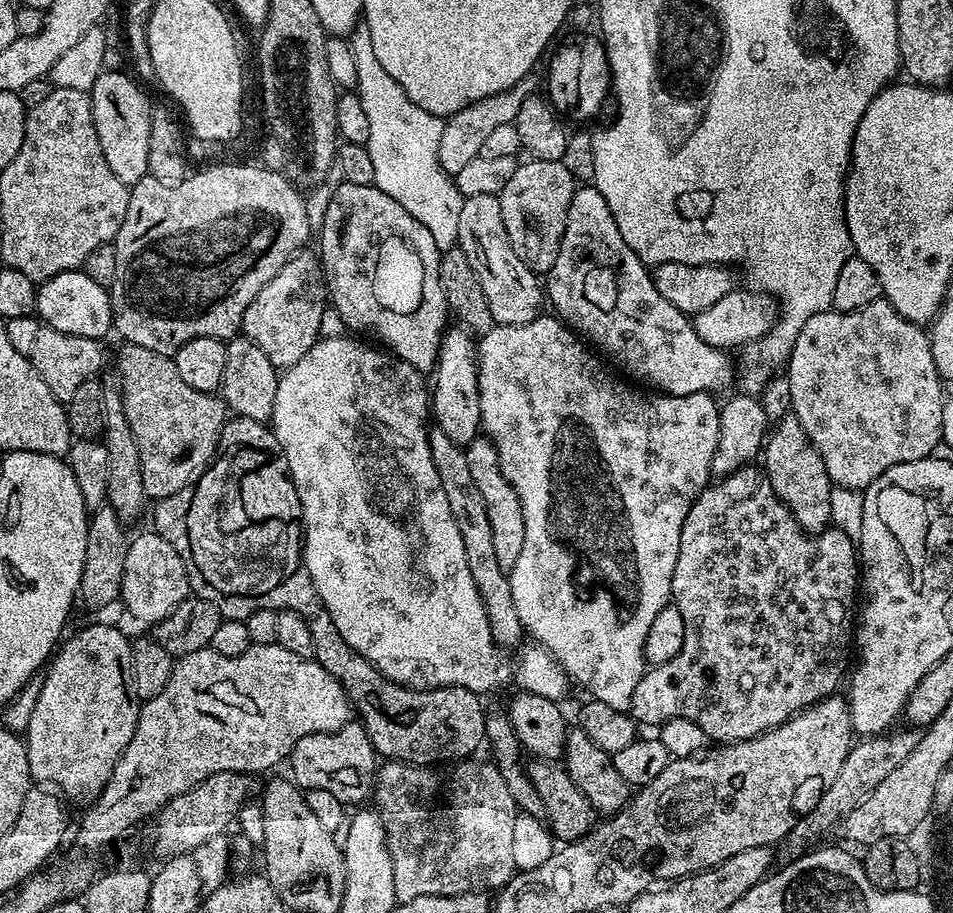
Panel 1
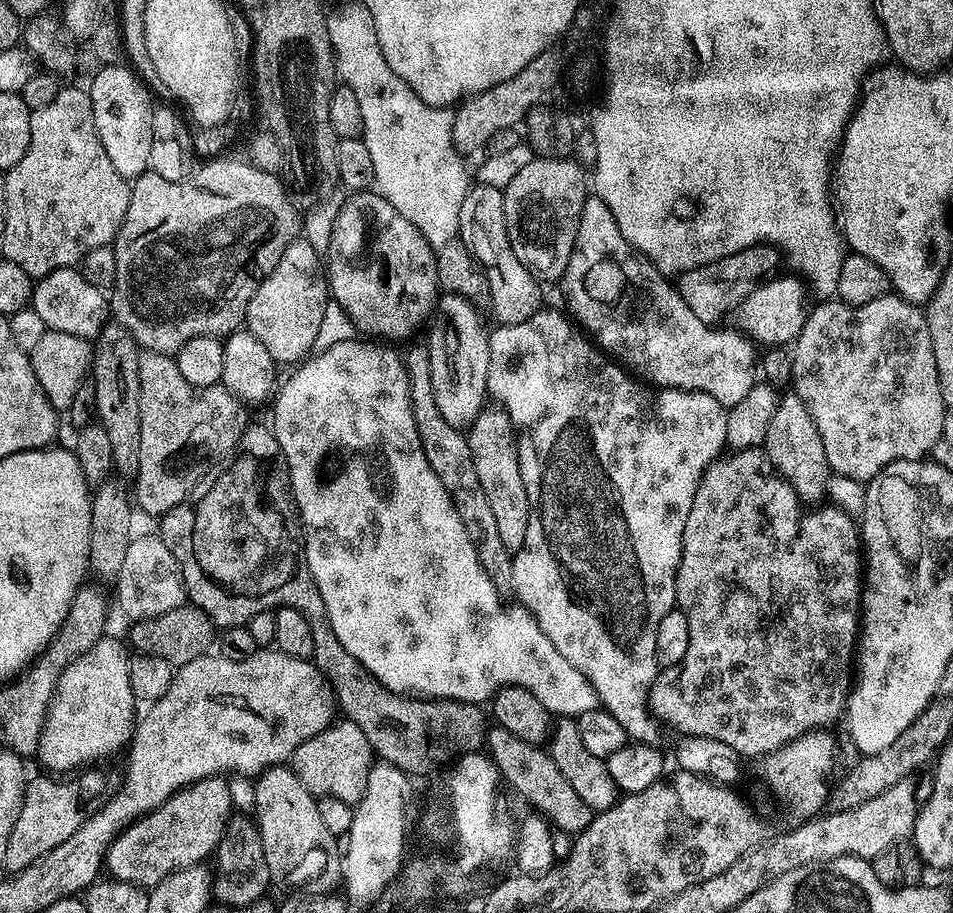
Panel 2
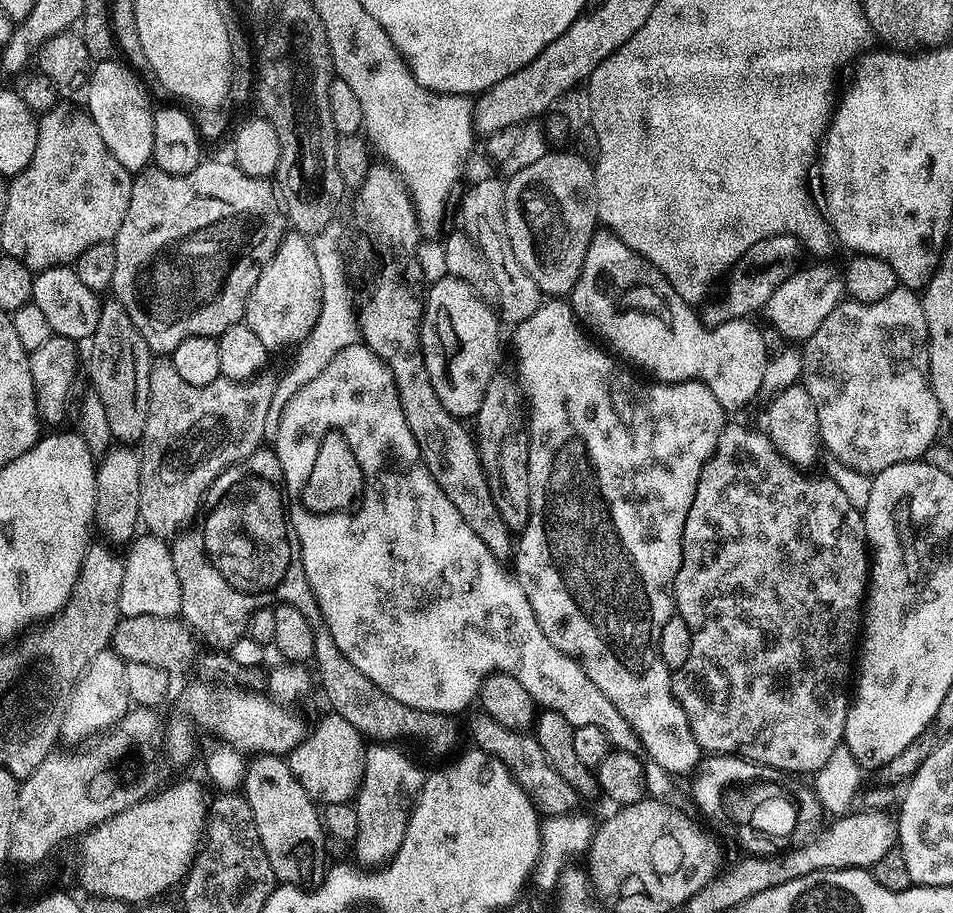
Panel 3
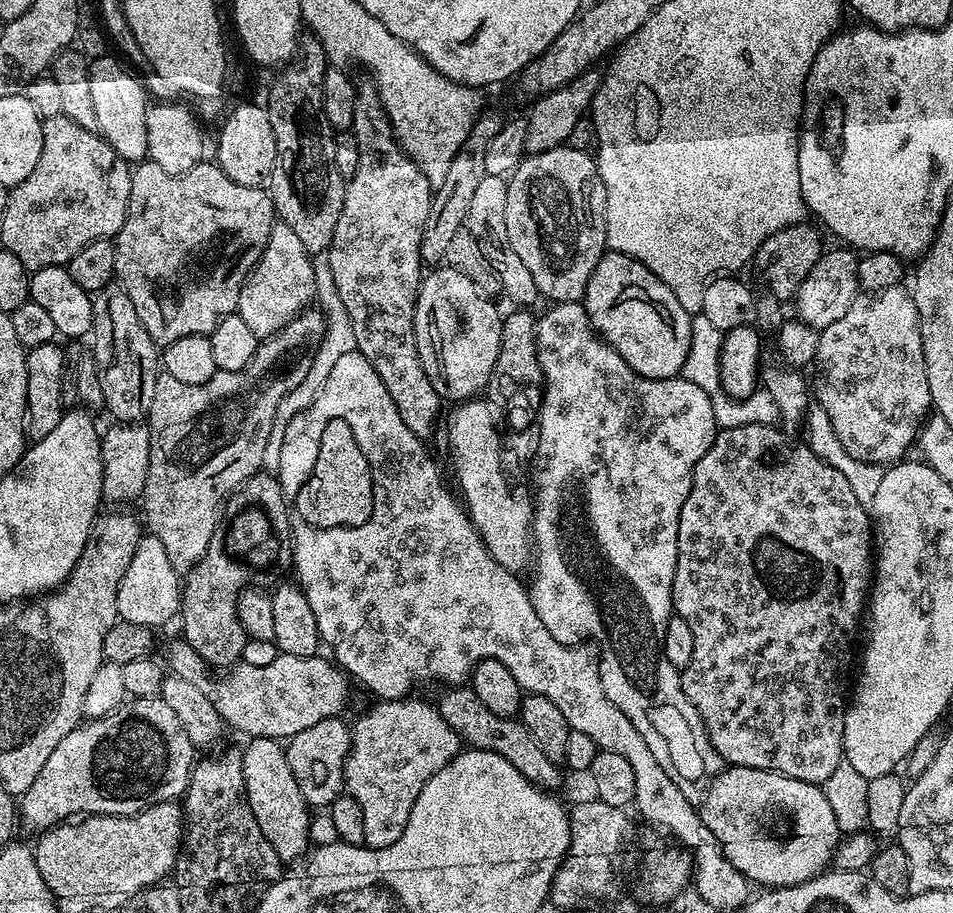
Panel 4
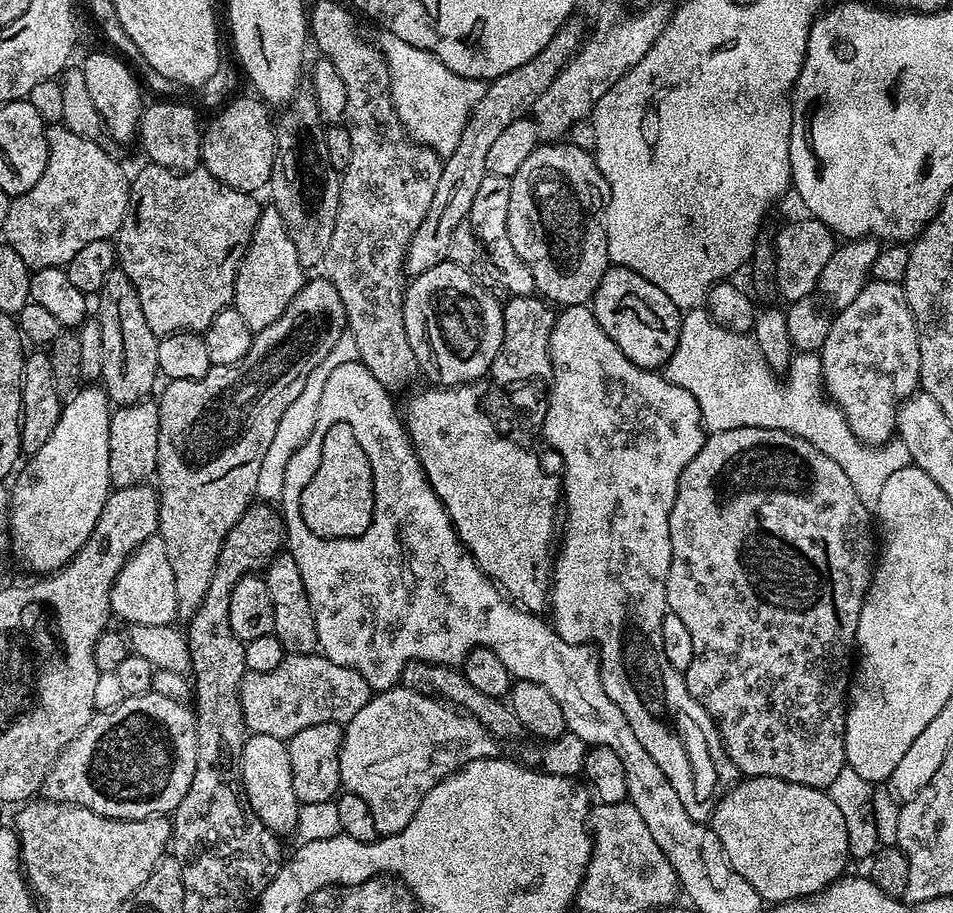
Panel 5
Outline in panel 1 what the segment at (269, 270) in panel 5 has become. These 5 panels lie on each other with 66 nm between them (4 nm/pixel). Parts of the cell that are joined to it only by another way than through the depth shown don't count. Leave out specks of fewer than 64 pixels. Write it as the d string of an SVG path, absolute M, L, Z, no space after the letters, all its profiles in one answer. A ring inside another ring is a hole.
M301 250L291 256L286 266L258 290L258 298L246 306L243 335L270 358L277 370L294 366L294 362L300 361L306 350L321 339L322 314L330 304L328 285L324 282L324 265L320 263L319 255L308 251Z

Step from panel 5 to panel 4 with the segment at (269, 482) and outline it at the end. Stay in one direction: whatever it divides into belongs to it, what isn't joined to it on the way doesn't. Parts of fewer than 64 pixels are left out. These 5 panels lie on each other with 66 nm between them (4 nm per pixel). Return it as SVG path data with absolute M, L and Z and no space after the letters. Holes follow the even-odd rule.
M317 255L313 259L312 265L314 266L314 278L316 279L314 300L320 311L326 314L324 337L314 354L314 358L310 362L310 368L306 370L306 376L302 378L302 382L298 382L298 386L294 386L294 390L290 390L290 394L286 394L286 398L282 398L282 402L278 406L276 421L270 434L270 442L266 442L264 468L268 470L276 470L280 467L282 438L284 437L284 428L288 425L288 421L296 417L299 412L305 412L308 409L310 402L318 394L322 382L326 382L326 378L330 378L330 370L334 370L334 365L338 363L338 358L342 358L342 354L350 354L356 351L354 326L350 326L350 314L346 314L346 306L342 306L342 298L338 298L338 286L334 286L334 274L330 274L330 262L327 255Z

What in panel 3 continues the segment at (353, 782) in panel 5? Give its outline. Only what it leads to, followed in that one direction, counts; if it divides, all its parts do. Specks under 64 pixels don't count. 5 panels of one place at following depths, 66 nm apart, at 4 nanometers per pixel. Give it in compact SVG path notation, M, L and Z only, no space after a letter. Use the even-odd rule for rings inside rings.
M376 742L365 751L360 791L354 797L358 814L355 859L361 865L383 866L402 846L412 805L422 790L425 775L425 769L420 769L395 743Z

